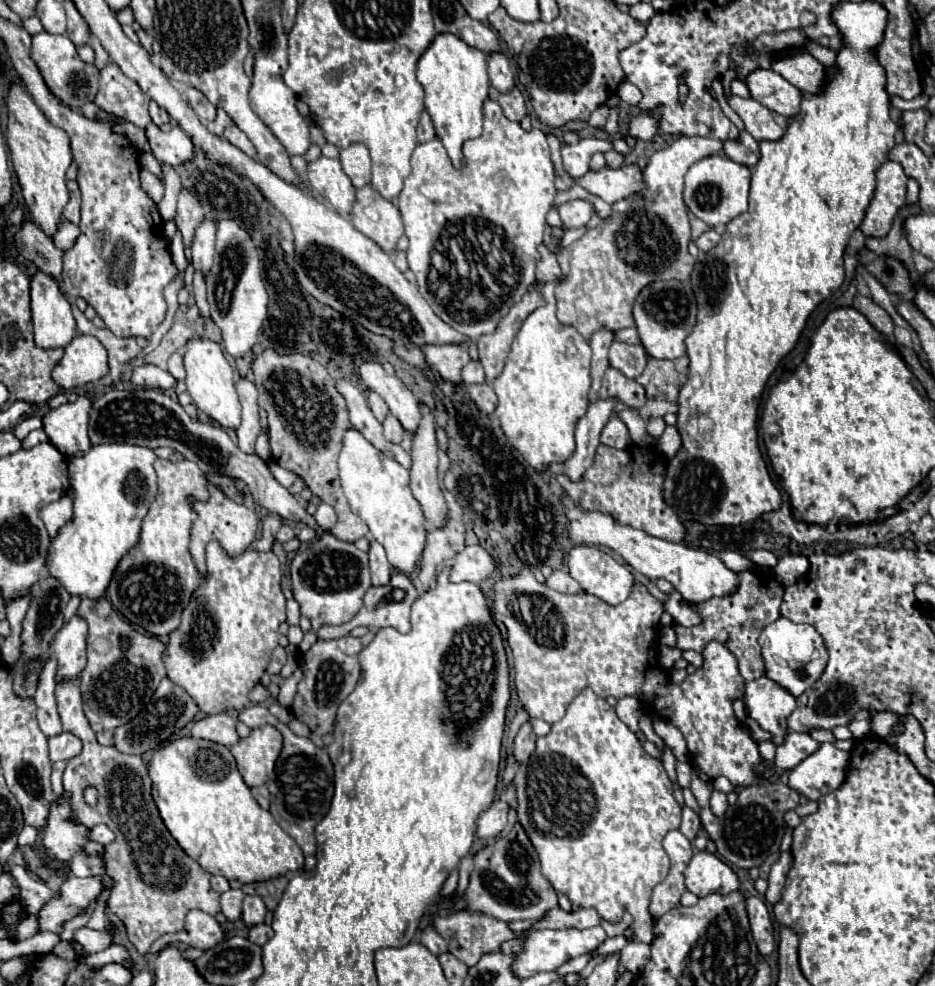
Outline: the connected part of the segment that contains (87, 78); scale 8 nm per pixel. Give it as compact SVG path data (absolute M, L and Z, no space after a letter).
M42 31L32 37L32 59L36 61L46 85L50 91L68 107L76 109L82 107L86 101L92 101L96 91L98 91L98 69L94 65L84 63L78 53L74 43L66 35L54 35L48 31Z

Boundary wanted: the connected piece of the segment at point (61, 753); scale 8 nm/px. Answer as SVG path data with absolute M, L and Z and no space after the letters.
M64 731L56 737L50 737L48 747L50 747L50 759L52 761L64 761L64 759L76 757L82 751L82 741L76 735Z

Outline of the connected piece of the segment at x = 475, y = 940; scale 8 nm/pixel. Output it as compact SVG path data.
M462 909L462 911L448 915L448 917L438 917L434 921L434 929L448 941L450 953L456 955L460 961L464 961L468 967L476 965L484 953L498 951L502 941L508 941L510 937L516 935L514 931L508 929L508 925L504 921L498 921L494 917L488 917L484 913L476 913L470 909Z

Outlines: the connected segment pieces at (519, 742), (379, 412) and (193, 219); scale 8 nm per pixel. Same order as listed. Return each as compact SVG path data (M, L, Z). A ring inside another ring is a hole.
M524 723L514 739L514 747L512 747L512 753L514 757L524 763L528 761L528 757L532 755L532 749L536 749L536 733L532 731L532 725L530 723Z
M374 391L368 393L368 405L370 405L372 413L376 415L376 419L384 421L384 417L388 415L388 405L386 405L386 401L378 393L374 393Z
M180 189L180 195L178 195L178 209L176 209L176 225L184 237L184 245L190 247L192 245L192 237L194 237L194 229L196 225L202 221L204 217L204 211L202 211L202 205L200 201L188 191L188 189Z

